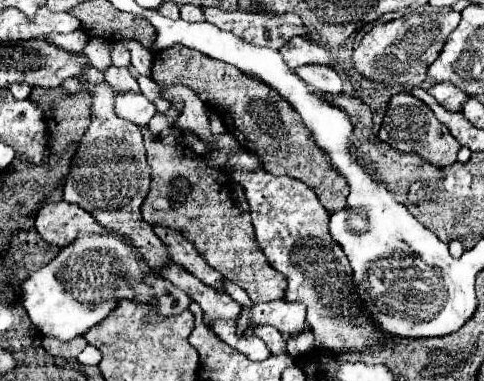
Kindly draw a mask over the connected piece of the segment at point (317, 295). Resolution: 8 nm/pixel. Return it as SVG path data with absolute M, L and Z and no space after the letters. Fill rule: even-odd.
M257 169L255 173L227 171L231 179L245 189L263 255L271 267L287 279L285 301L297 301L307 307L307 325L315 335L315 347L335 353L367 353L383 345L387 333L383 333L367 315L353 283L349 259L341 245L331 239L329 211L319 203L315 191L293 177L277 177L263 169Z

